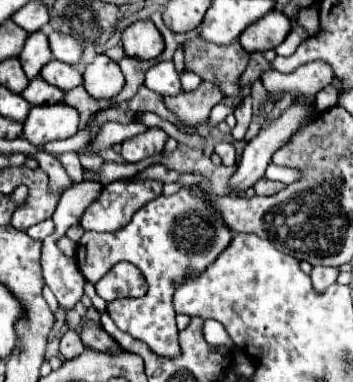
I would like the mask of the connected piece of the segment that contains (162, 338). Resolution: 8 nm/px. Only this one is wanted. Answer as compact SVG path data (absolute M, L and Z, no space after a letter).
M180 189L170 197L160 195L148 201L120 231L86 231L78 243L76 257L82 261L78 267L84 279L92 285L96 285L118 261L136 265L148 281L148 293L144 297L132 299L132 307L126 307L126 323L116 325L120 331L146 343L154 355L176 357L181 349L174 321L177 314L172 307L172 293L188 271L204 271L220 255L220 251L228 247L230 239L232 233L222 223L220 215L212 211L212 207L208 207L202 199L194 197L188 189Z

